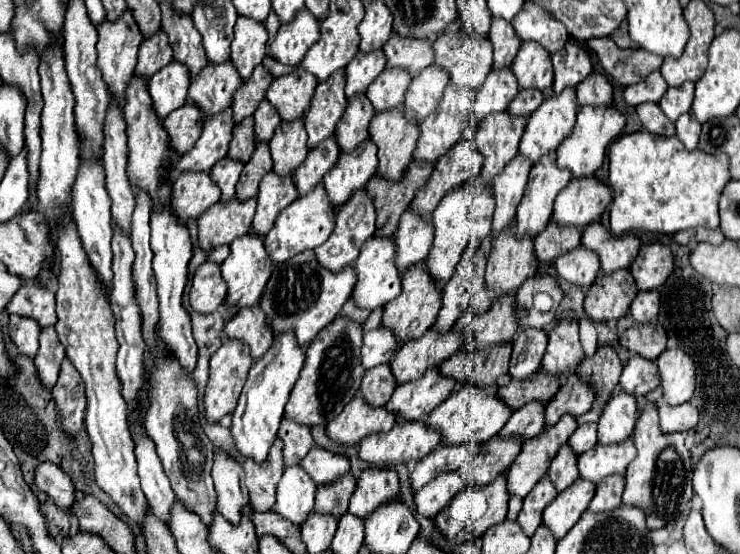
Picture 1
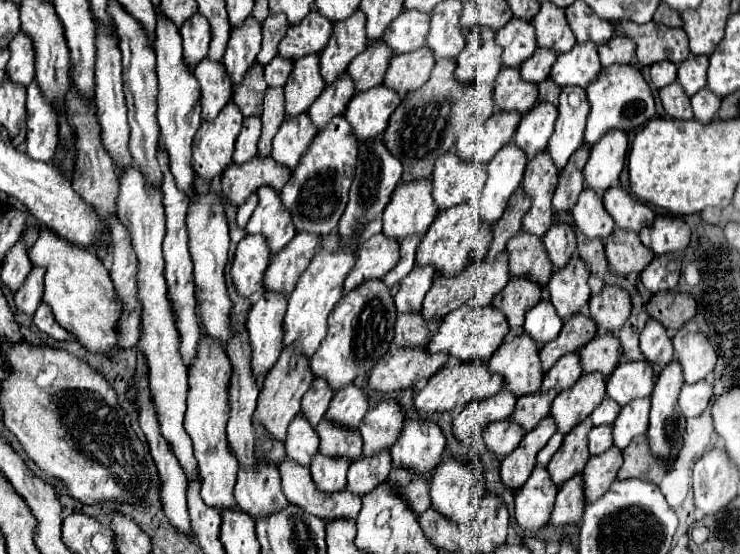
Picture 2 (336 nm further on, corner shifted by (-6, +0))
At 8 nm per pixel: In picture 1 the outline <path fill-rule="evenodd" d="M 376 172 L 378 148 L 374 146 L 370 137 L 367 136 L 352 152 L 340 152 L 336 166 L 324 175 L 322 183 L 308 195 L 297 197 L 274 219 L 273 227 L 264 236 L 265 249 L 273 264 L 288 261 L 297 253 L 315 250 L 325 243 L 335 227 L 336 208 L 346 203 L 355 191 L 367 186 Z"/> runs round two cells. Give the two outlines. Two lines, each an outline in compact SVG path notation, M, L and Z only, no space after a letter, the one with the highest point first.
M367 136L352 152L340 152L336 166L324 175L323 186L332 205L338 208L358 189L368 185L378 172L378 148Z
M323 182L319 183L308 195L300 196L292 201L274 219L273 227L264 236L265 249L273 264L288 261L297 253L315 250L325 243L335 227L336 207L332 205Z

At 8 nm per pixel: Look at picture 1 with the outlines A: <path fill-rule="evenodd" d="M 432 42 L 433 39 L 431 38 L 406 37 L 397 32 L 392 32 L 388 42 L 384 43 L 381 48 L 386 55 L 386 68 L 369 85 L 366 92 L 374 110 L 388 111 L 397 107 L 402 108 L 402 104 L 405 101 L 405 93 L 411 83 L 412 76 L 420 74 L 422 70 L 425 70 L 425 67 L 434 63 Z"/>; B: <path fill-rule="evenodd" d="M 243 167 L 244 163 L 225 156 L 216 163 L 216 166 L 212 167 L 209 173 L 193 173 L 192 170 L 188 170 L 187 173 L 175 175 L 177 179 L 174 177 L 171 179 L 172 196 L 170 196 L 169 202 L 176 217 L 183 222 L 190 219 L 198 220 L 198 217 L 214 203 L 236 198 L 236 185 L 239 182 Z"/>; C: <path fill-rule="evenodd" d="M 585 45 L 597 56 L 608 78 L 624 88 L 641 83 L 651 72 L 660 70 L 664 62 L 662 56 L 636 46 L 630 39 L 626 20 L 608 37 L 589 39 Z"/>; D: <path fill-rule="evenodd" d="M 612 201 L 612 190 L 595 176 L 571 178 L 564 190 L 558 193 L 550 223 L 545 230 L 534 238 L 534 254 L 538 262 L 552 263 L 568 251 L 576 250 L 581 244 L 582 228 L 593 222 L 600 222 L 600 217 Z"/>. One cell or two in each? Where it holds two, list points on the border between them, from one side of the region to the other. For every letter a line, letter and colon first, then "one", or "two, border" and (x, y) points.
A: two, border (386, 68), (403, 68), (412, 75)
B: two, border (209, 172), (211, 179), (218, 186), (221, 199)
C: two, border (608, 36), (621, 47), (636, 47)
D: two, border (551, 218), (560, 225), (574, 225), (581, 228)

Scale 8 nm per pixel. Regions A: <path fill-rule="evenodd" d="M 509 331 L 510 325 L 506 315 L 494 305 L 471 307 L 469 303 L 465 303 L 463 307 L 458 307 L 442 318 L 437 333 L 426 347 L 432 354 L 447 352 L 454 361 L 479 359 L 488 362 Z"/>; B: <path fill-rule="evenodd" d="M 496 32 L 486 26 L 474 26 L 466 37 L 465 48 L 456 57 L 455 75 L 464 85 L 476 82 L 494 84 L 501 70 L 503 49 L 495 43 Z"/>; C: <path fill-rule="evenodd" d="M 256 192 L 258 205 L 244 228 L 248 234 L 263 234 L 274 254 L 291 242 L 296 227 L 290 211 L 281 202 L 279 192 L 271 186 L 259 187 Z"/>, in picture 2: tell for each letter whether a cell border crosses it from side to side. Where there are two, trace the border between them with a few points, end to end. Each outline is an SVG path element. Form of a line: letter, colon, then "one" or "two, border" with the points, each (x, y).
A: one
B: one
C: one

